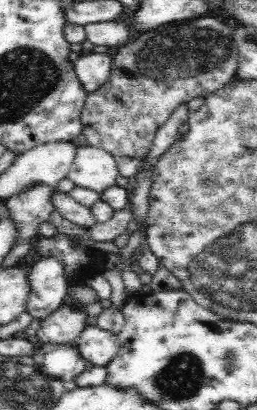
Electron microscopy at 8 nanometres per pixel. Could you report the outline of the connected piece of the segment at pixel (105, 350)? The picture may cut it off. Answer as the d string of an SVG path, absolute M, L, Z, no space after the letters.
M97 325L86 327L79 337L76 348L81 358L96 367L107 367L119 352L120 344L116 335L98 328Z

